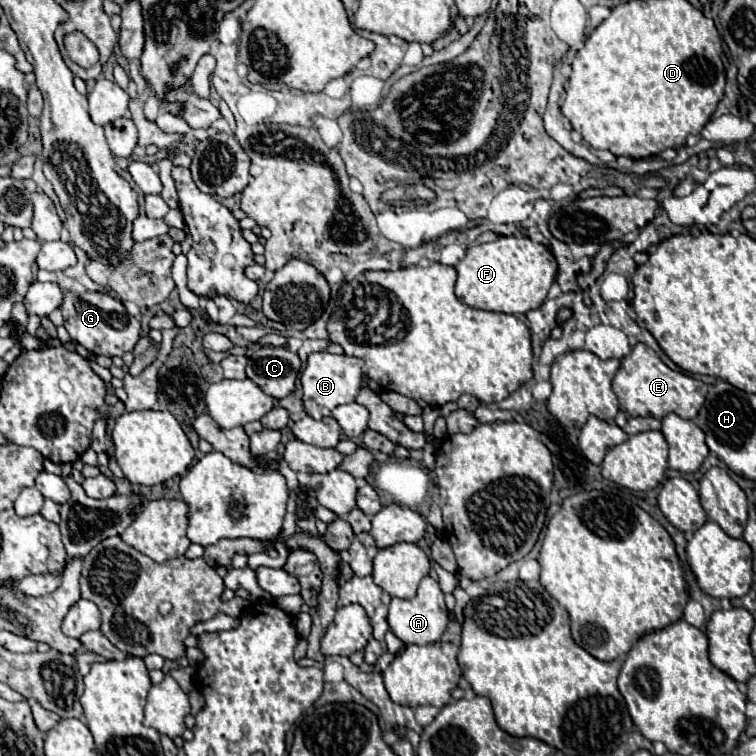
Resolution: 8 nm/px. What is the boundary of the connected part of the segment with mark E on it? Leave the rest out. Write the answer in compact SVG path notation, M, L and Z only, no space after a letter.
M637 344L631 354L621 360L621 368L613 378L613 392L617 394L621 408L631 416L651 414L653 418L663 420L673 412L685 420L693 420L705 402L707 384L691 378L689 374L671 370L651 348L647 348L645 344Z

